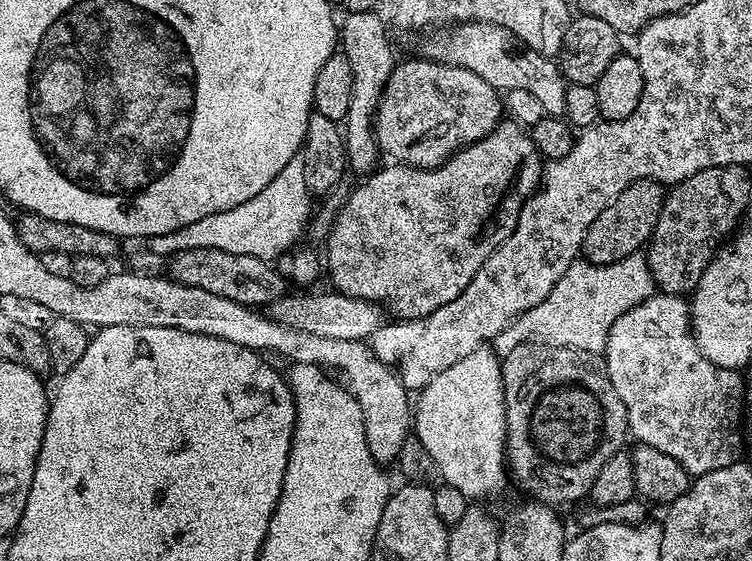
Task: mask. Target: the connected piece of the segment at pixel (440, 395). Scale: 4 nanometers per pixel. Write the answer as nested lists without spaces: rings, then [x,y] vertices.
[[[483,346],[478,348],[470,354],[466,354],[466,358],[458,358],[458,362],[454,362],[454,366],[442,370],[442,374],[435,376],[425,388],[419,389],[418,396],[420,396],[420,401],[417,399],[414,404],[414,428],[419,435],[422,446],[426,446],[430,450],[430,455],[434,457],[434,462],[438,462],[441,481],[454,486],[454,490],[462,490],[462,494],[469,498],[492,496],[495,492],[502,491],[504,488],[504,476],[506,480],[506,453],[504,451],[506,410],[504,409],[504,369],[501,357],[491,347]]]

